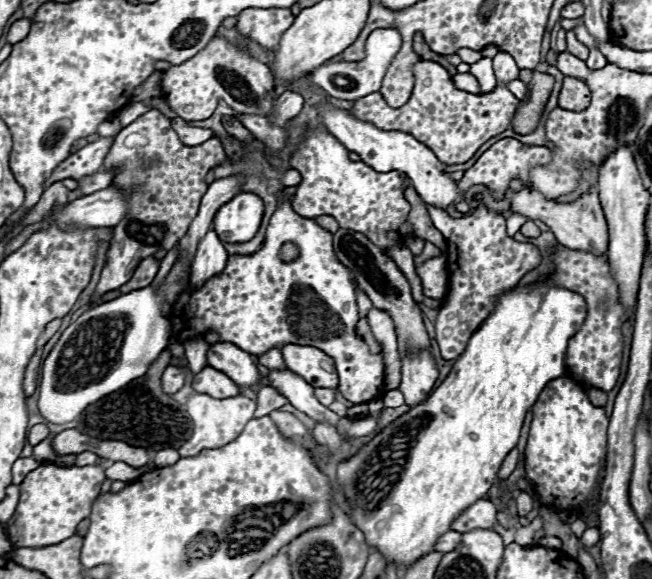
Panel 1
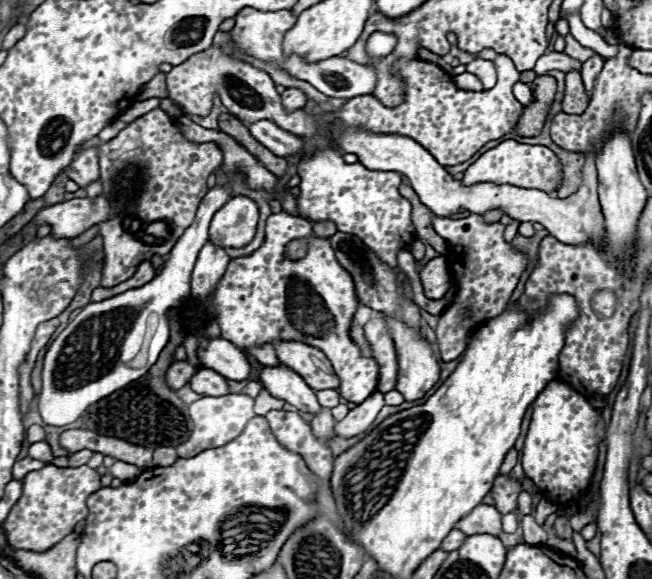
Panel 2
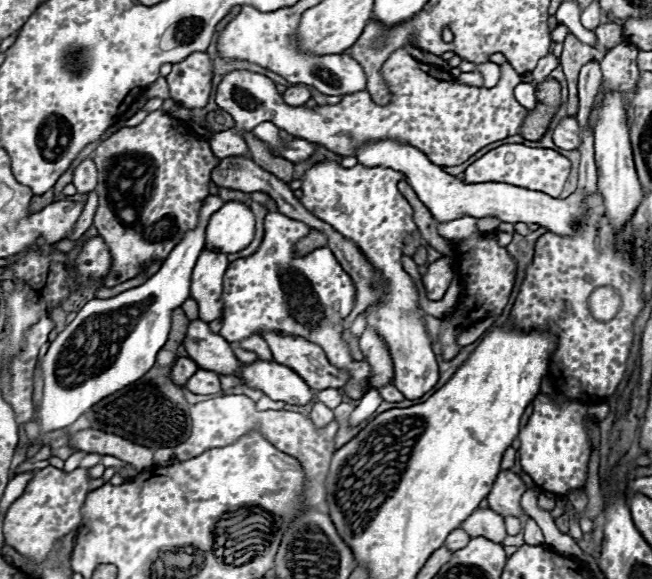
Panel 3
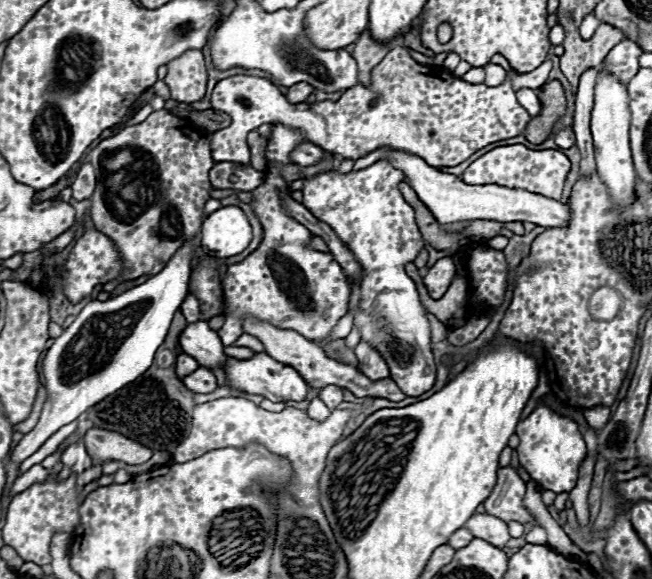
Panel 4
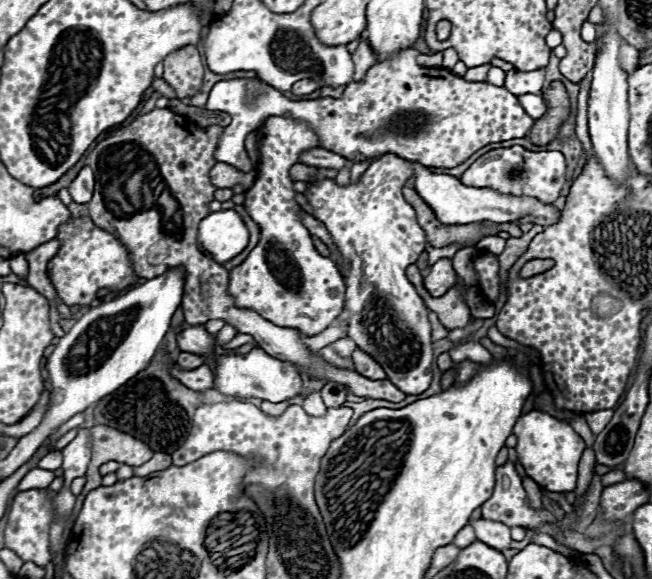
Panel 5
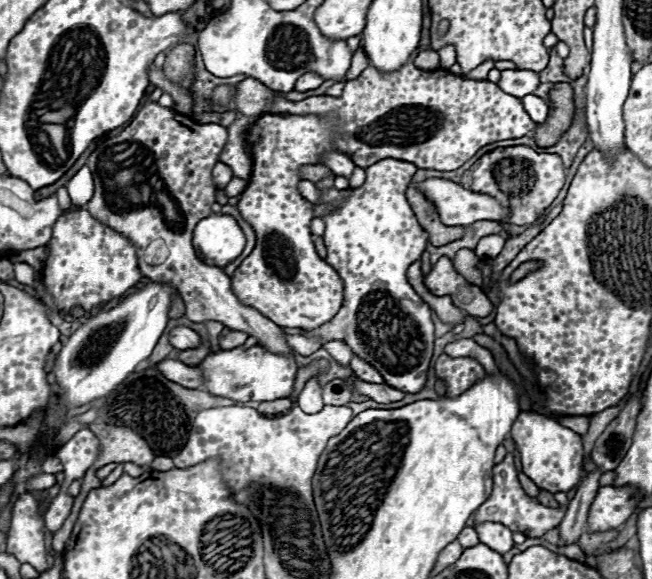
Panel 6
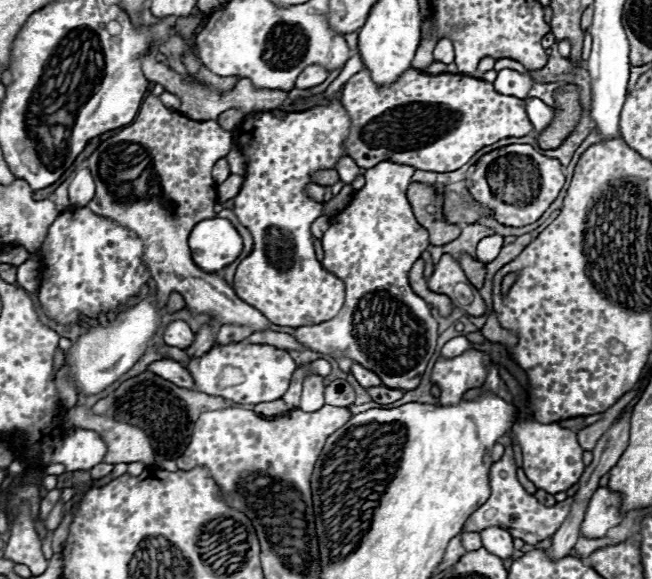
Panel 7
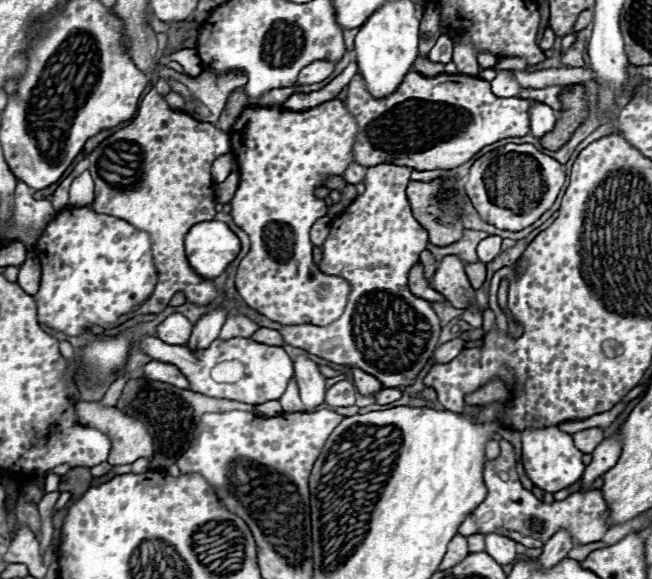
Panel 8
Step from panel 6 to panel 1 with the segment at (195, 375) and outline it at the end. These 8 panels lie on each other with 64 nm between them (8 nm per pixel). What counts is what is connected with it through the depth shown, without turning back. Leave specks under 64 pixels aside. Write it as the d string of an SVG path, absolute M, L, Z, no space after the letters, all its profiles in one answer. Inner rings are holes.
M206 366L200 374L194 376L192 388L200 394L208 394L212 398L232 398L238 396L238 384L234 380L230 380L224 372L214 370L210 366Z

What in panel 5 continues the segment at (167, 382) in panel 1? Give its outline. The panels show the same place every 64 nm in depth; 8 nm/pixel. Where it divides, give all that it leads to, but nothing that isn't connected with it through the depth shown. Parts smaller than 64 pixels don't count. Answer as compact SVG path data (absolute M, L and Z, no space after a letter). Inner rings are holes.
M180 352L176 364L182 370L194 370L194 368L198 368L198 366L204 364L204 358L202 356L196 356L196 354L190 354L190 352Z

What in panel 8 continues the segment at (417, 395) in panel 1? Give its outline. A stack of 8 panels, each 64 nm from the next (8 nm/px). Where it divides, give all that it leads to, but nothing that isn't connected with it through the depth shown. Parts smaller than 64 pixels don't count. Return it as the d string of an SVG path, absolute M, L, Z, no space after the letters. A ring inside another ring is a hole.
M396 164L368 168L366 192L358 194L330 226L318 266L324 274L340 276L350 284L344 314L330 326L298 324L280 330L288 344L334 364L356 366L376 376L384 388L412 386L440 336L440 320L432 304L408 290L408 272L428 244L428 234L414 220L406 200L410 174L408 166Z

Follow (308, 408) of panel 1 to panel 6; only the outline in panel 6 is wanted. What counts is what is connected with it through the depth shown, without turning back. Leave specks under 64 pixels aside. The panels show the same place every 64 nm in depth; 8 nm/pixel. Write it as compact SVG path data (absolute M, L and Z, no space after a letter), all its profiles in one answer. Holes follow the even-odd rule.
M252 346L248 350L232 348L232 350L220 350L206 356L206 360L200 364L204 370L204 390L216 396L232 398L238 402L274 402L280 398L288 398L292 394L298 366L294 358L290 356L278 356L268 352L262 346Z

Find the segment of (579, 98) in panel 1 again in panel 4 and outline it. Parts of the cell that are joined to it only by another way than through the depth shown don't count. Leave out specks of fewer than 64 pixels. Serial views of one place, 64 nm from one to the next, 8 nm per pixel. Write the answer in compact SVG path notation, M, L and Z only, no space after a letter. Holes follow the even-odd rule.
M560 18L558 24L564 26L566 38L562 42L564 46L564 56L560 56L560 68L564 72L564 76L568 78L568 82L572 84L572 88L578 86L578 78L586 68L592 66L600 66L604 56L608 54L608 50L612 46L616 46L618 42L612 44L592 44L582 40L578 34L574 34L574 22Z

